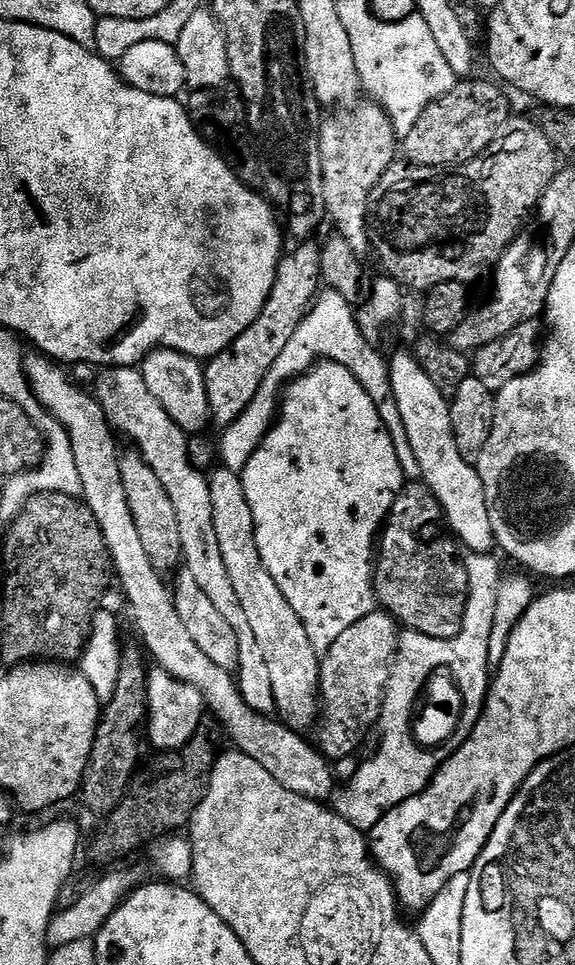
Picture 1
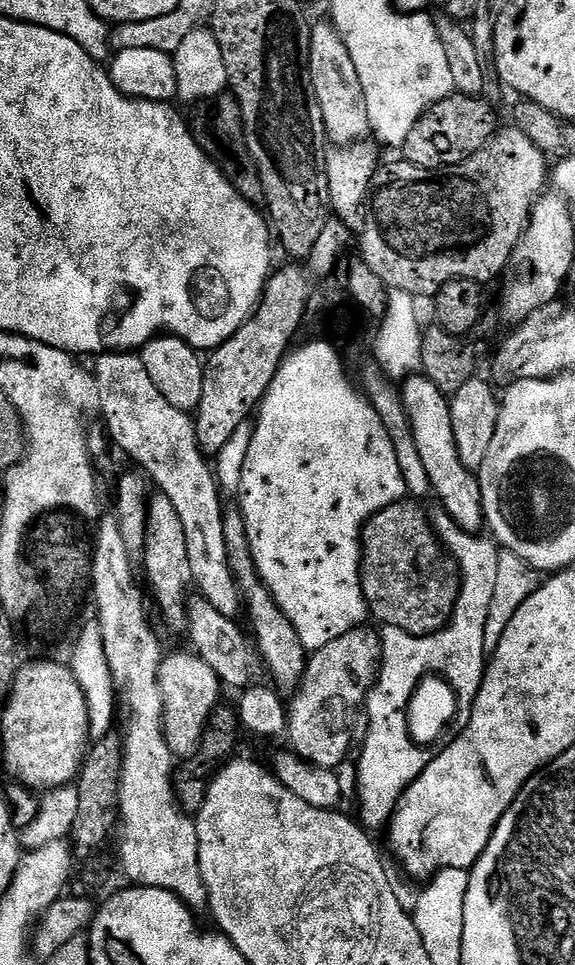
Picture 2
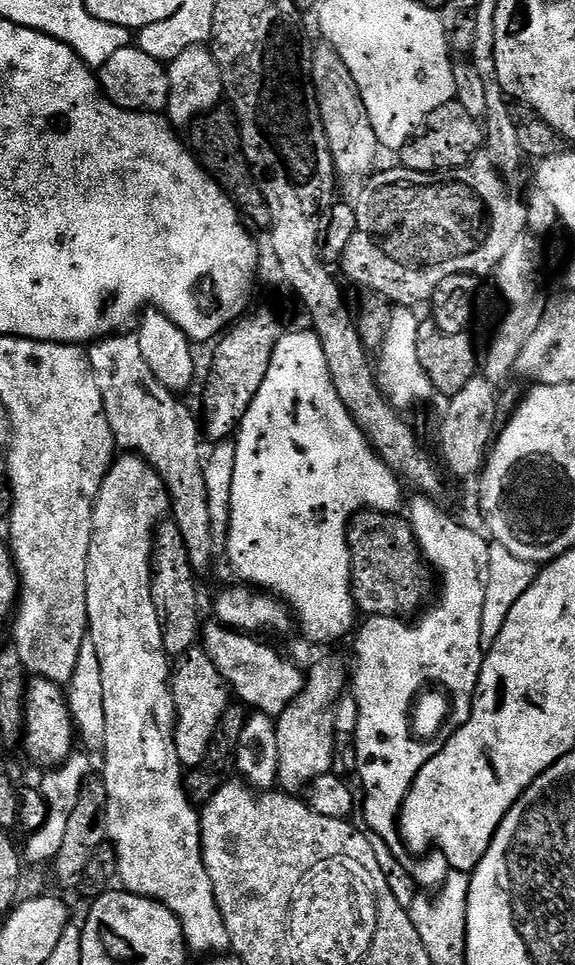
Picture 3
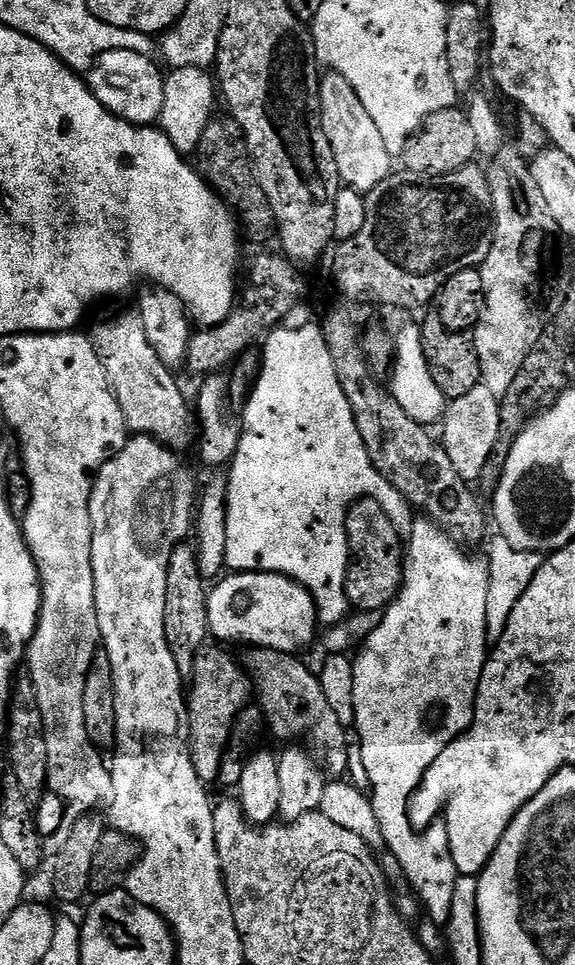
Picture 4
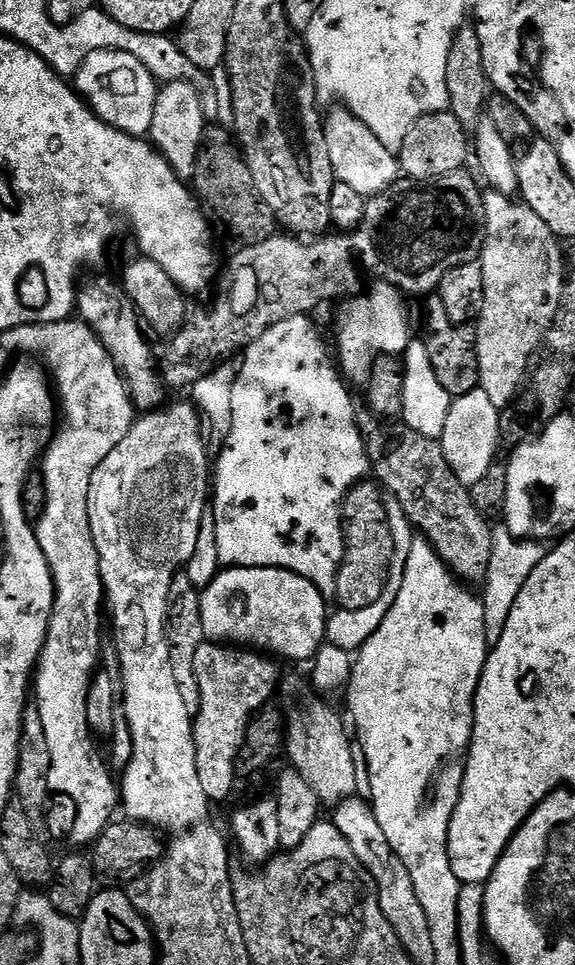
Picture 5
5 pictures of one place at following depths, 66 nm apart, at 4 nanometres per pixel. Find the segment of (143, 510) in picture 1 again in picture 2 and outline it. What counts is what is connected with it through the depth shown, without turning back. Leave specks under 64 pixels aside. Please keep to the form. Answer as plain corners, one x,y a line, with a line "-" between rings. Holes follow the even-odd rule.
157,491
148,497
148,512
144,515
144,568
142,564
142,574
148,578
153,592
156,594
156,604
164,618
164,624
172,632
187,633
188,630
188,601
190,593
193,591
192,575
190,574
190,553
186,551
186,533
182,530
182,521
178,515
178,510
170,503
170,498
166,494

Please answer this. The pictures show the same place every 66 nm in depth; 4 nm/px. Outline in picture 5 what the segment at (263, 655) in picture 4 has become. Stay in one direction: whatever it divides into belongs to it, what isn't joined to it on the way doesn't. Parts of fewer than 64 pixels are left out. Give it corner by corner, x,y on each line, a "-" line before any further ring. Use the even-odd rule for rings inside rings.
287,676
283,677
278,688
279,695
281,697
284,695
283,707
286,709
283,751
286,756
288,752
289,758
292,759
291,767
302,774
310,790
318,794
321,805
335,806
344,800
349,800
351,796
357,795
356,783
359,780
361,783
362,780
362,776
356,773
358,756
354,751
354,740
350,735
349,725
343,715
340,717
327,704
329,702
327,699
321,698
313,691
305,677
303,680
300,676

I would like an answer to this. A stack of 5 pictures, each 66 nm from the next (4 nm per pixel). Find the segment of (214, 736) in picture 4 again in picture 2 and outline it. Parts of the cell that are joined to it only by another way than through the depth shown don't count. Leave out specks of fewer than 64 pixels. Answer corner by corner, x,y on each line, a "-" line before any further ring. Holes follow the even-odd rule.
195,651
172,652
160,662
158,686
162,692
164,707
164,737
170,746
173,757
191,758
200,751
200,740
208,727
212,712
221,703
222,685
219,678
202,662

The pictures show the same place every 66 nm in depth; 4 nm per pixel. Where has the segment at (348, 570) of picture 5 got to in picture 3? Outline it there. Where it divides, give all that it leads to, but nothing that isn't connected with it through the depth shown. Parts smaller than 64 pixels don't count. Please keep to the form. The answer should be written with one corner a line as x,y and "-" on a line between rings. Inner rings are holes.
365,510
356,513
348,523
352,600
365,617
411,617
429,603
428,595
434,592
434,572
420,553
412,525
403,515
392,515
396,514
384,510

